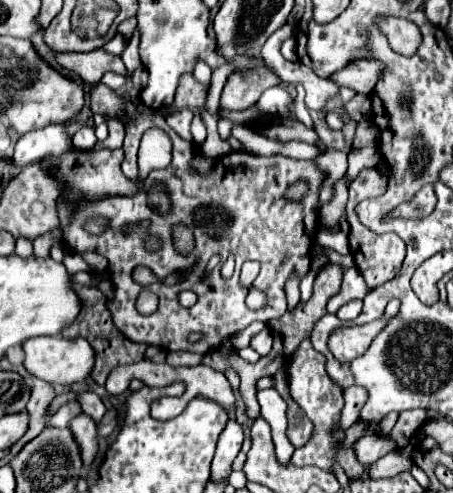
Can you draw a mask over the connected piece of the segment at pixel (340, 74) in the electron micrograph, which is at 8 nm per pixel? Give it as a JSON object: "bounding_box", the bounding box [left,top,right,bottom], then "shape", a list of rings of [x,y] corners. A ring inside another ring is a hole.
{"bounding_box":[331,59,385,95],"shape":[[[355,59],[345,69],[337,71],[331,79],[339,87],[351,87],[357,93],[369,95],[383,71],[385,71],[385,65],[377,59]]]}

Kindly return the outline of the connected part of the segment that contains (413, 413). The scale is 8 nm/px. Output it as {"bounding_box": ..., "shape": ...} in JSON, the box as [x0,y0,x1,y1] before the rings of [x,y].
{"bounding_box":[391,409,427,447],"shape":[[[413,409],[401,412],[397,425],[391,431],[393,439],[397,439],[397,445],[405,447],[409,443],[409,437],[415,433],[415,429],[419,429],[425,423],[425,419],[427,419],[427,411],[425,409]]]}

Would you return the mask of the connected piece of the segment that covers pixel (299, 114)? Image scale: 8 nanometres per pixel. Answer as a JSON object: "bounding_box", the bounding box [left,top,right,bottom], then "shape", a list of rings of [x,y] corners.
{"bounding_box":[293,83,315,129],"shape":[[[298,83],[296,85],[297,97],[295,97],[295,105],[293,105],[293,113],[295,113],[295,117],[303,123],[303,125],[307,125],[309,129],[315,129],[315,123],[313,123],[313,119],[311,119],[311,115],[309,115],[309,111],[307,111],[307,107],[305,107],[305,89],[302,84]]]}

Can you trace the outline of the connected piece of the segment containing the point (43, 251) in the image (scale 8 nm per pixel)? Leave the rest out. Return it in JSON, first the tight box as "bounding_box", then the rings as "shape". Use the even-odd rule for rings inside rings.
{"bounding_box":[33,229,61,257],"shape":[[[55,229],[55,233],[45,233],[45,237],[33,239],[33,253],[37,257],[49,257],[49,247],[53,241],[61,241],[61,229]]]}

